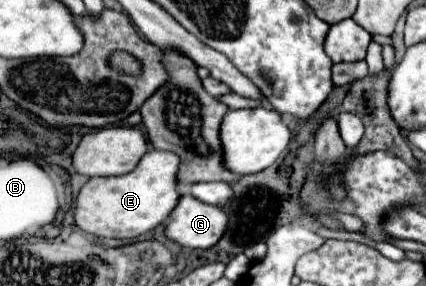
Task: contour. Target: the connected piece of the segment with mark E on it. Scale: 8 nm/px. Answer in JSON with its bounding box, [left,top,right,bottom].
[74,150,180,240]

